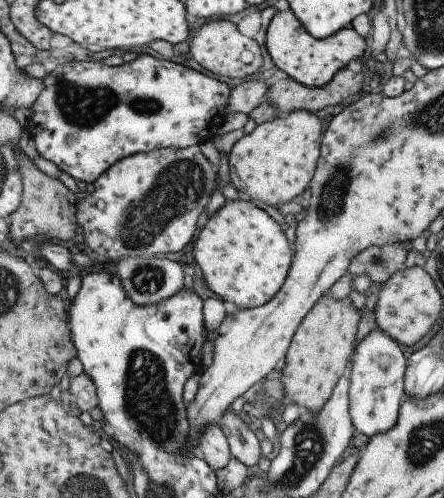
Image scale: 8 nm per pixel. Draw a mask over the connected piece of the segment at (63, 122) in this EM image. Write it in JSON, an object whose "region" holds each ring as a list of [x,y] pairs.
{"region":[[[141,53],[132,62],[122,63],[114,67],[107,66],[99,61],[90,60],[61,63],[52,73],[48,73],[43,78],[43,82],[44,89],[31,107],[33,116],[31,116],[31,120],[28,122],[27,130],[33,136],[36,149],[41,156],[44,156],[48,161],[54,162],[61,171],[65,171],[76,180],[82,180],[86,184],[94,183],[112,164],[115,164],[130,154],[162,149],[163,147],[184,149],[200,145],[207,139],[213,140],[220,131],[221,124],[223,124],[226,111],[228,110],[229,101],[232,97],[232,89],[226,83],[211,78],[211,76],[207,76],[204,72],[201,73],[172,61],[160,60],[146,53]]]}

